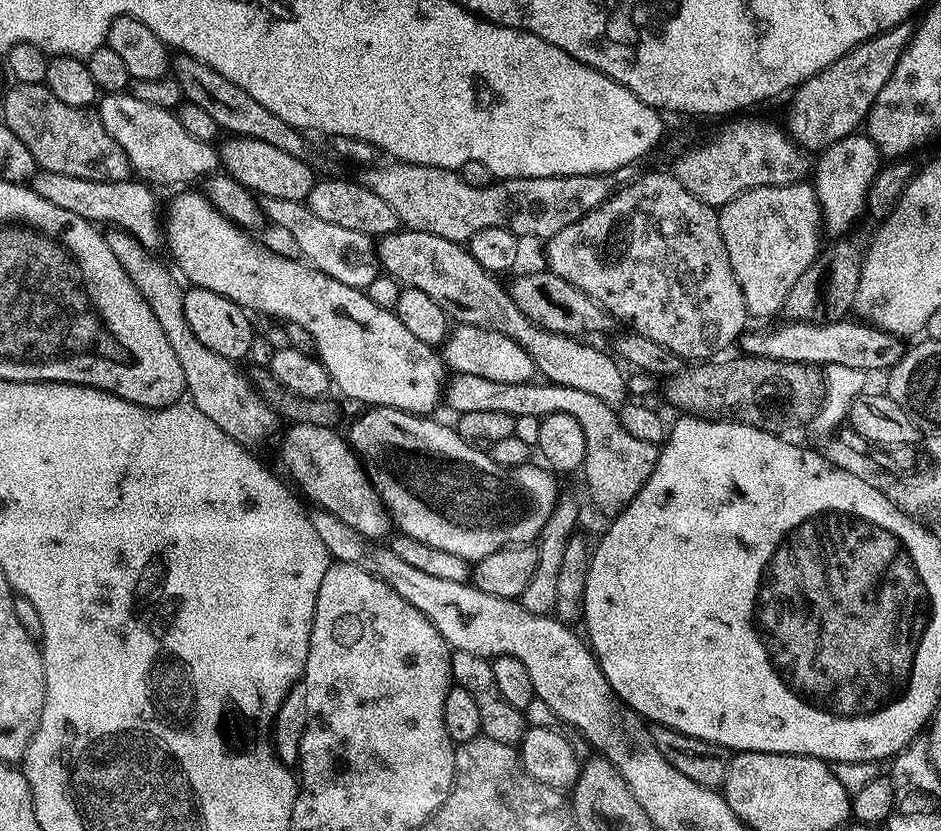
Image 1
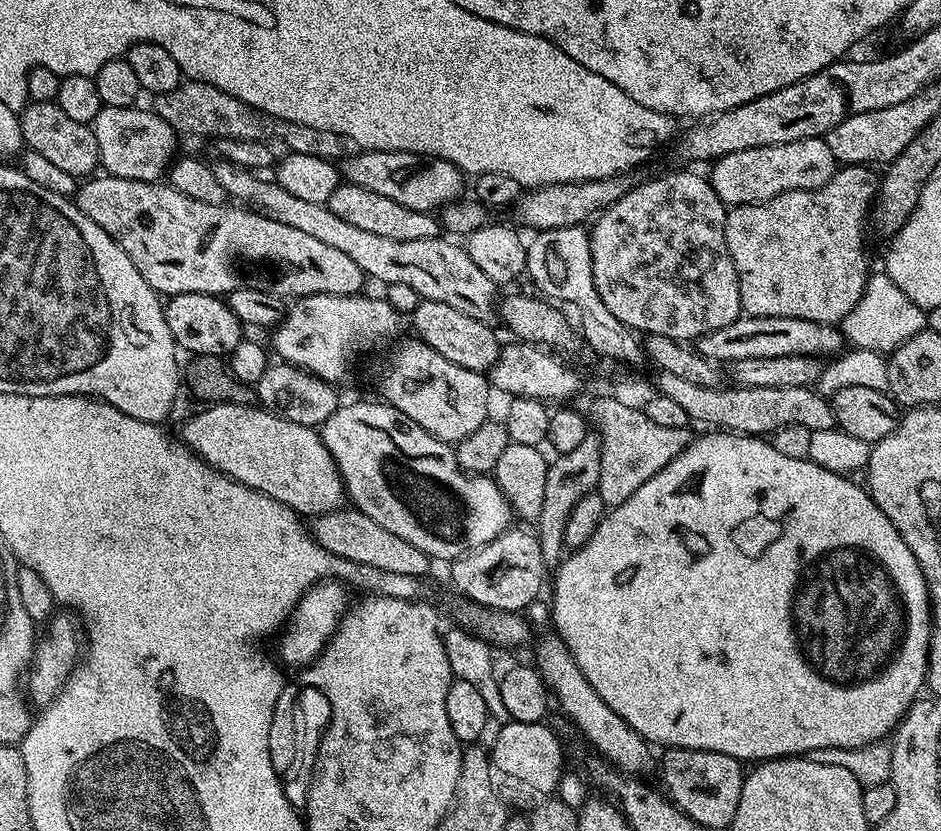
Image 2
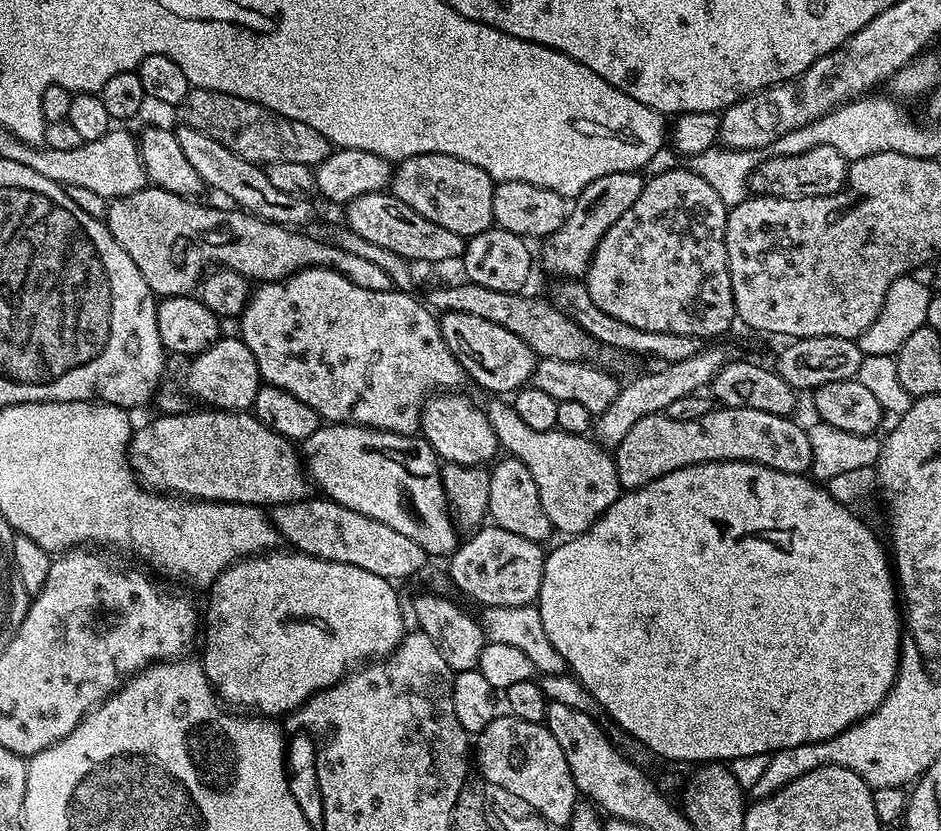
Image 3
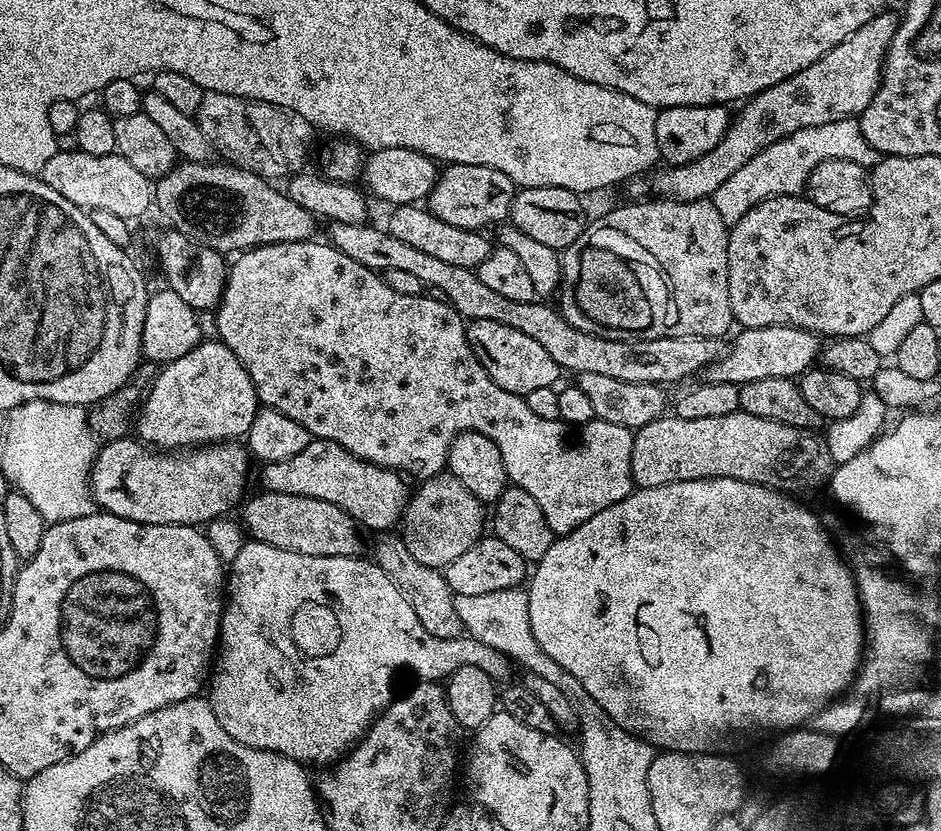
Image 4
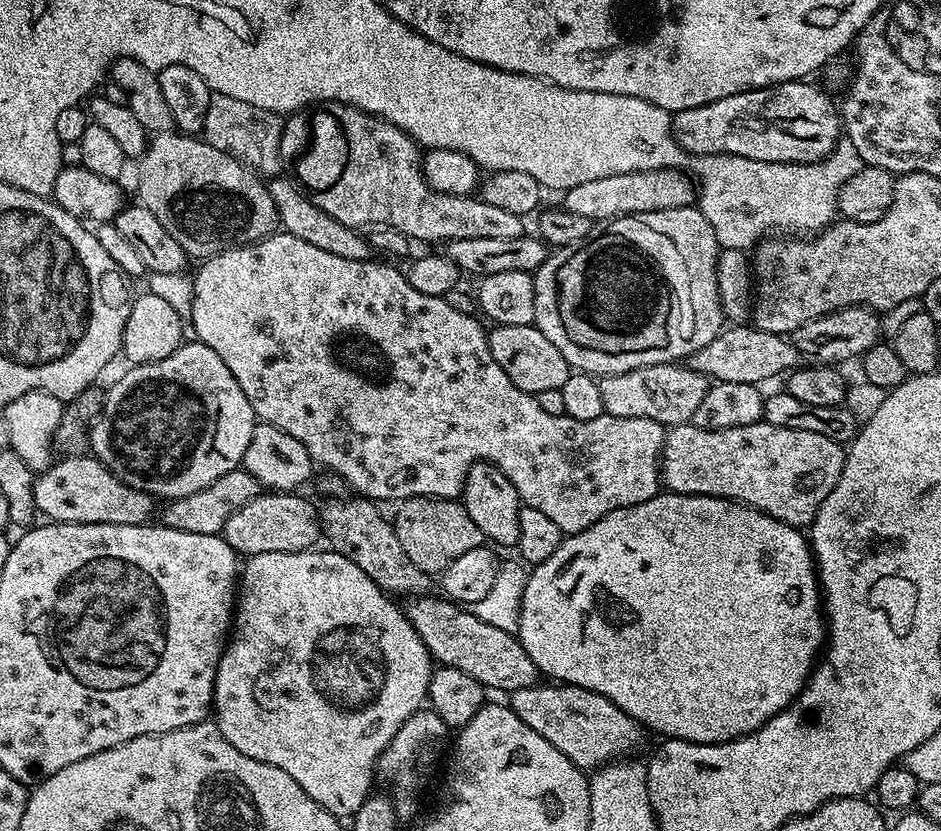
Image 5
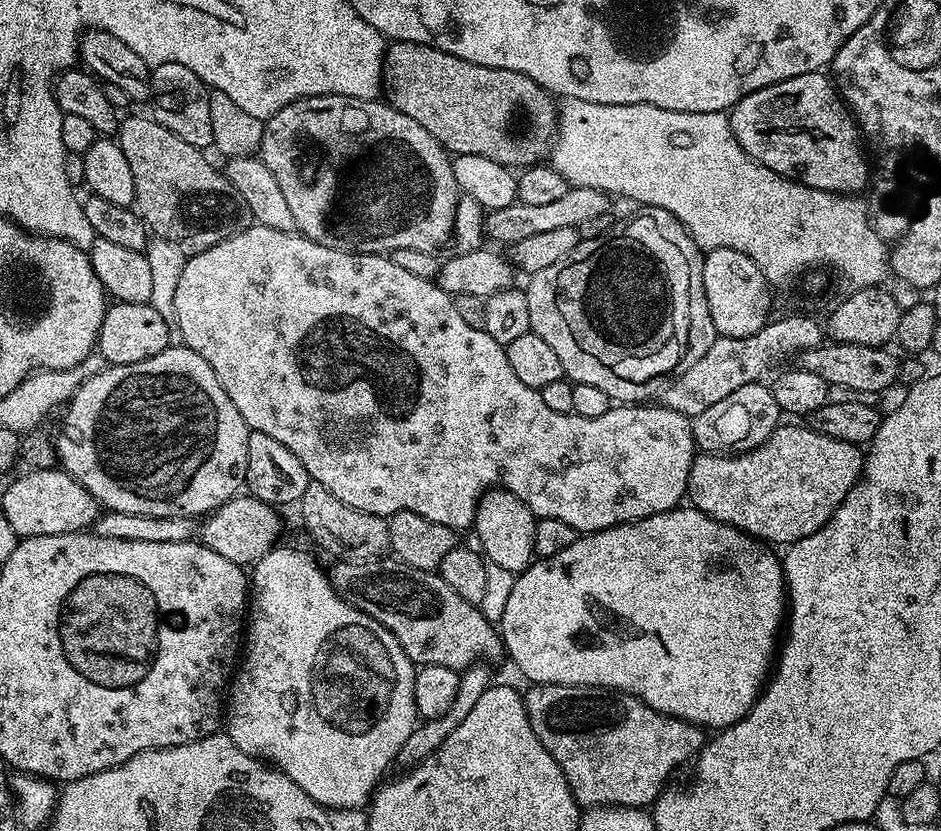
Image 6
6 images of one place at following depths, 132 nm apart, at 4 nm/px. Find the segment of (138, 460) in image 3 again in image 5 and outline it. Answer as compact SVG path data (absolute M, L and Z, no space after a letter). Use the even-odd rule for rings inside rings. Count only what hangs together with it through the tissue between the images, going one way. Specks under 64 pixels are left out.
M91 454L57 459L32 485L37 513L58 524L147 524L154 516L153 497L123 484Z

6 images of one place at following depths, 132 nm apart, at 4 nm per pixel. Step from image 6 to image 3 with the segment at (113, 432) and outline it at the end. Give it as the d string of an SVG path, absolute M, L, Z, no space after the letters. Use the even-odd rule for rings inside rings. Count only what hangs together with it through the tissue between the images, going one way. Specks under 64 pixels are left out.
M221 338L199 356L191 357L189 364L192 365L188 368L186 388L196 400L205 400L209 409L222 412L243 412L251 409L262 381L258 362L254 362L254 354L250 354L250 346L246 346L244 340Z

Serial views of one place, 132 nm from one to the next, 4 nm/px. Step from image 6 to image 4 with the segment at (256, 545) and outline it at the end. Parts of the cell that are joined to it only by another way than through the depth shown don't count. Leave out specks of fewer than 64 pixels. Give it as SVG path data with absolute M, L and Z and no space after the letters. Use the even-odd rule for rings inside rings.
M263 490L257 493L257 496L249 495L242 504L242 524L251 539L266 546L278 546L278 550L290 550L311 556L355 556L361 551L360 540L356 537L356 521L338 506L298 494Z

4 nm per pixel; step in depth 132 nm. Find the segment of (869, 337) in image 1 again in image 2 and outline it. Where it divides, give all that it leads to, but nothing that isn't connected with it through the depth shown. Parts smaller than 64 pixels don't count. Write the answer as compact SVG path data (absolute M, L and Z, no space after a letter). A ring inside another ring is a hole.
M741 314L730 326L714 330L695 341L694 347L708 360L727 362L742 358L782 358L792 354L832 358L845 347L846 339L834 324L819 324L806 318L770 318Z

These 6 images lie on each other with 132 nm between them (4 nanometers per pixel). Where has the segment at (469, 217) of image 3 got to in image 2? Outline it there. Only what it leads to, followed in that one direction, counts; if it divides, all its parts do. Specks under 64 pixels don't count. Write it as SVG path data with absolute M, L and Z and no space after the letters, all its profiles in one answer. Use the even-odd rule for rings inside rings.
M356 150L357 152L345 155L339 161L338 167L340 175L345 181L354 186L362 186L362 190L371 190L374 194L383 194L398 206L406 206L410 210L419 212L435 213L437 210L443 210L447 204L454 204L465 195L464 180L465 173L455 168L450 162L446 162L437 156L419 156L413 152L399 152L398 150Z

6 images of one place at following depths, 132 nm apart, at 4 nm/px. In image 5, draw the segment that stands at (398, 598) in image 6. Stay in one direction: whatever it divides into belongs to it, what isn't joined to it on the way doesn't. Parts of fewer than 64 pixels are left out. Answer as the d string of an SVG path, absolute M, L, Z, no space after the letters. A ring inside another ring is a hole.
M426 594L409 599L406 615L422 638L429 655L439 665L462 670L485 689L502 690L504 694L539 683L540 673L536 665L513 633L487 625L473 611L453 601L431 596Z

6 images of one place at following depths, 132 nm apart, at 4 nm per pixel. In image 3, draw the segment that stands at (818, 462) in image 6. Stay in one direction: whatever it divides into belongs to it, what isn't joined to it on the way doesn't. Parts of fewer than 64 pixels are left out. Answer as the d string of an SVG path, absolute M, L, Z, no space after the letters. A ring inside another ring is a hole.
M723 406L713 407L694 422L678 422L663 414L647 416L634 422L630 434L614 449L621 489L641 488L674 470L723 460L754 462L786 474L807 473L812 467L810 438L807 427L794 421L786 416L766 414L766 410Z

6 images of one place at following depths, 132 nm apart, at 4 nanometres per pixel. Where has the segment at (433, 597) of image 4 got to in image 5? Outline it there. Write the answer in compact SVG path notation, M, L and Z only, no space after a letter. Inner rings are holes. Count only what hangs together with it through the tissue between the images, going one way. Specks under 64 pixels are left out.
M332 498L327 501L325 508L319 509L320 527L323 539L328 539L327 547L333 552L342 554L363 570L372 581L389 594L397 597L417 598L429 591L434 580L429 573L418 570L414 562L402 550L398 538L392 529L391 519L379 512L377 505L367 498Z

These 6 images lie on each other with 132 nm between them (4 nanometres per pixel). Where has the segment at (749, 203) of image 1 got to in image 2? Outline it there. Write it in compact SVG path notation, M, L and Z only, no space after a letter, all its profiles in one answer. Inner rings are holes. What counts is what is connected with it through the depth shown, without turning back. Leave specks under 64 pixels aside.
M846 164L837 167L835 174L830 178L830 182L826 182L826 186L818 186L814 190L794 190L793 192L783 192L778 194L774 198L770 198L766 202L761 204L737 204L727 209L728 217L726 218L726 226L724 227L724 233L726 234L726 246L730 250L730 258L734 262L734 270L738 274L738 286L740 287L740 307L747 315L750 316L769 316L770 318L806 318L810 322L818 322L819 324L834 324L839 325L841 320L846 318L848 314L854 309L856 303L862 298L864 287L868 282L870 275L870 268L868 268L868 252L864 249L864 228L866 232L866 221L869 219L870 213L874 207L874 201L876 199L876 190L878 187L878 176L871 167L862 164Z

